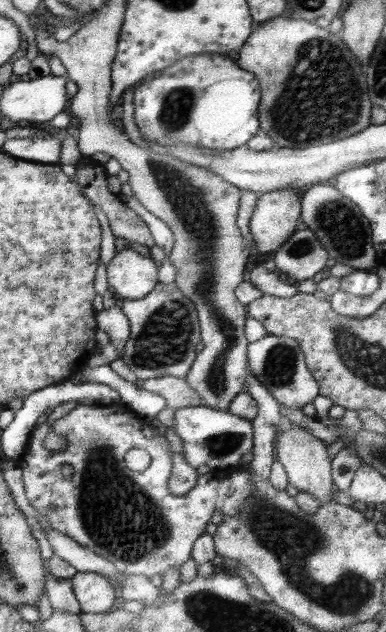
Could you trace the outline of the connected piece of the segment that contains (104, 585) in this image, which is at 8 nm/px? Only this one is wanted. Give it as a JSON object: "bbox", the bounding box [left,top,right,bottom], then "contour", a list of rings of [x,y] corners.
{"bbox":[71,572,119,613],"contour":[[[78,572],[71,582],[83,613],[108,613],[119,597],[119,589],[114,582],[97,573]]]}

